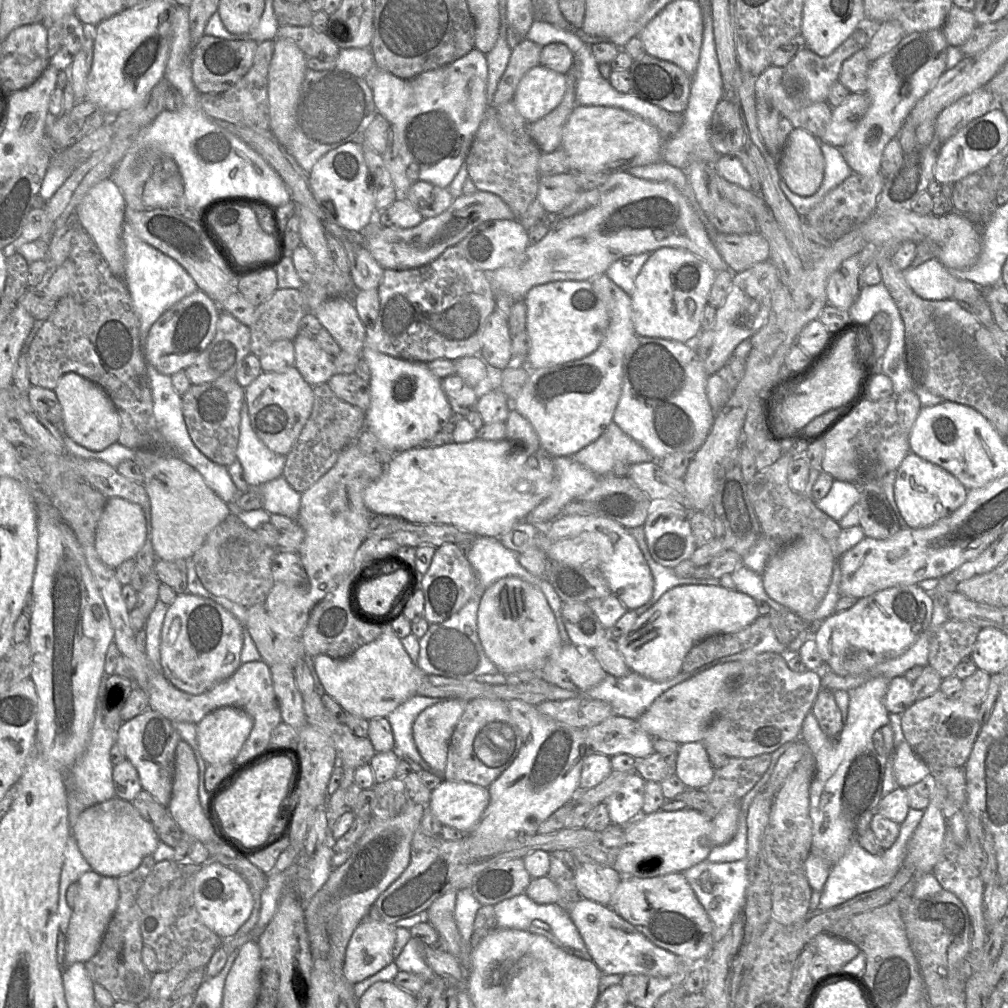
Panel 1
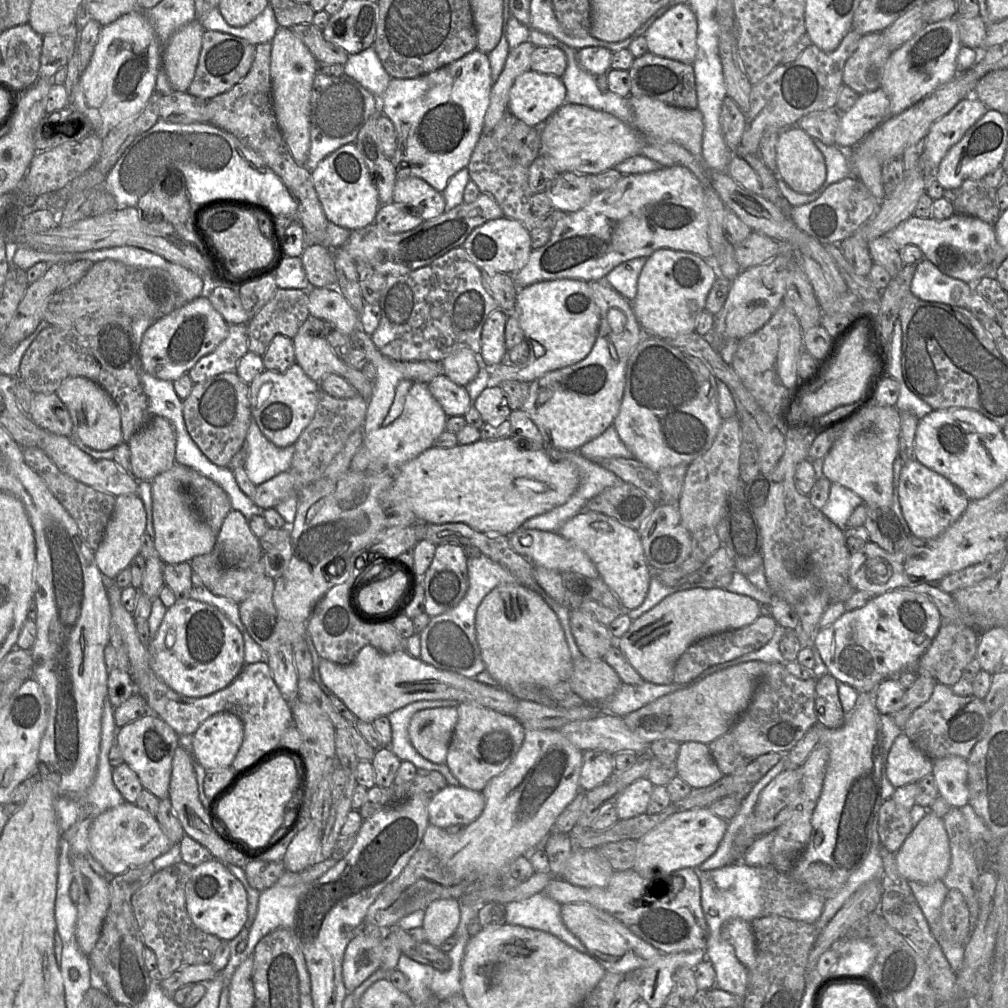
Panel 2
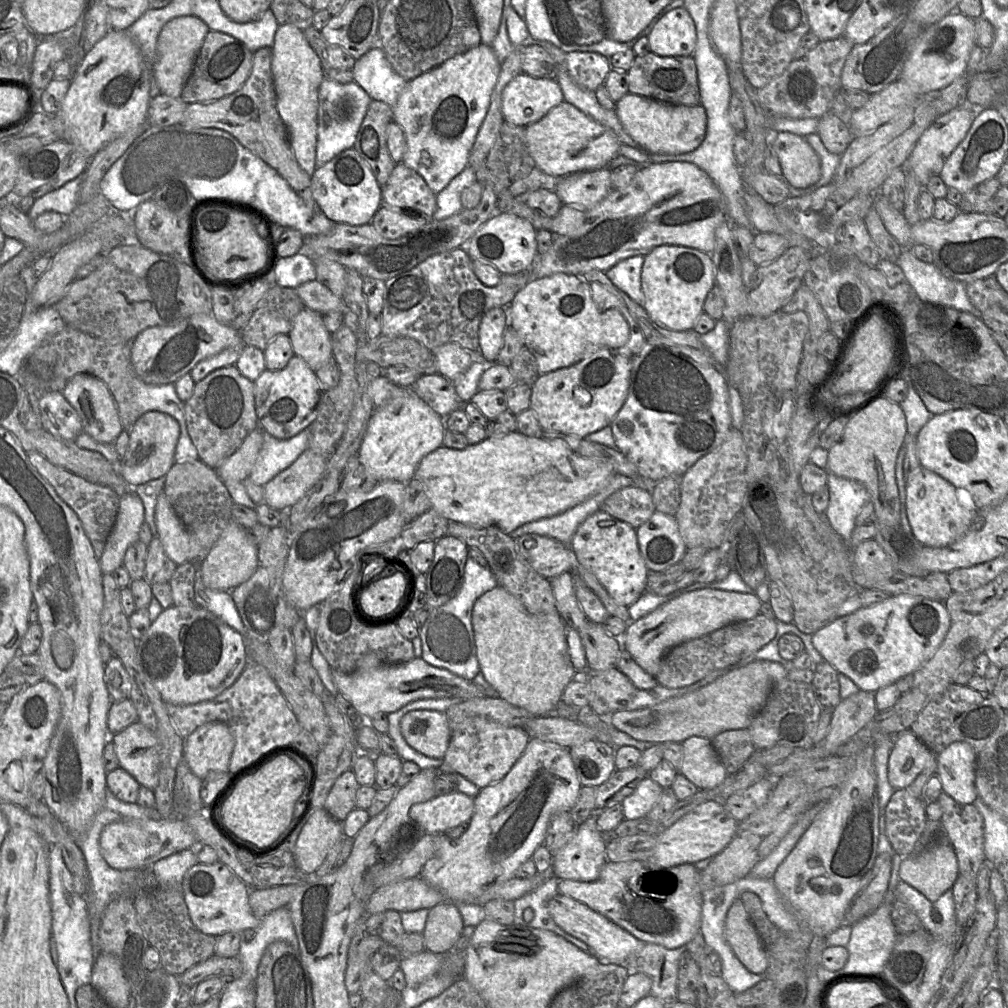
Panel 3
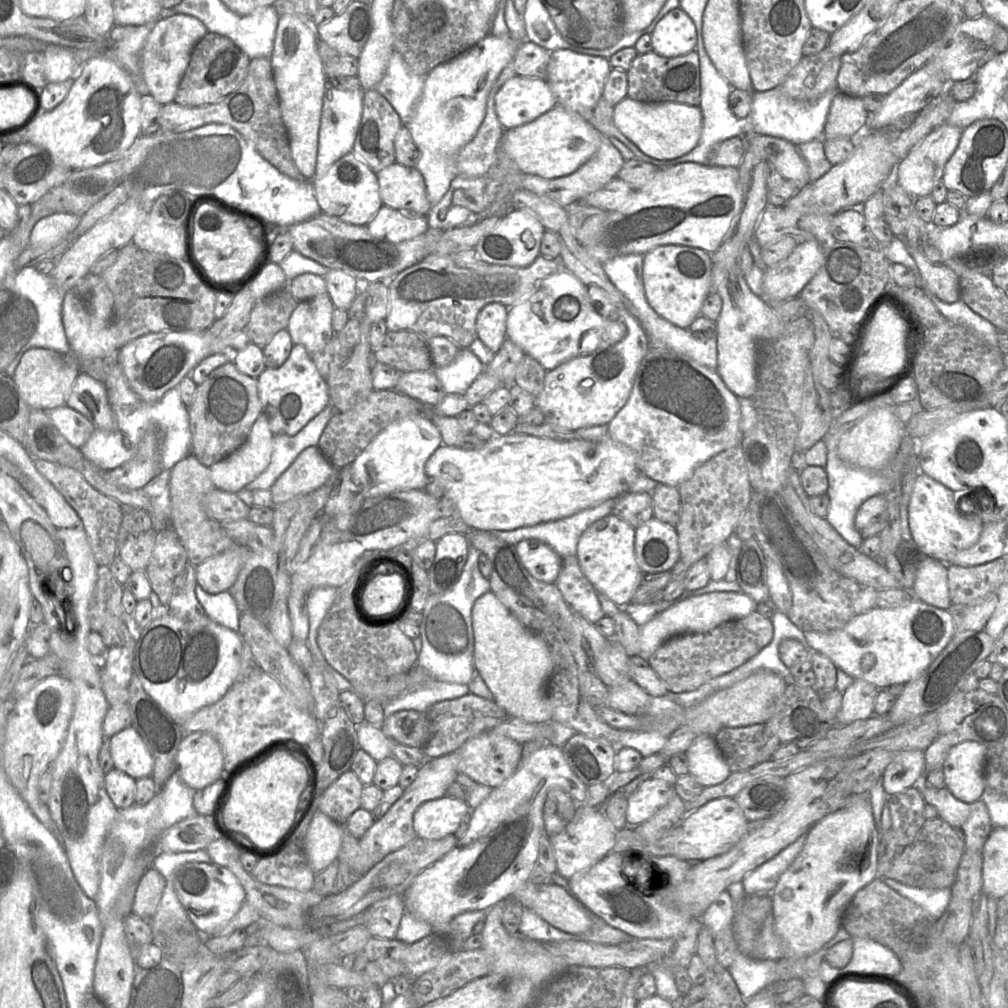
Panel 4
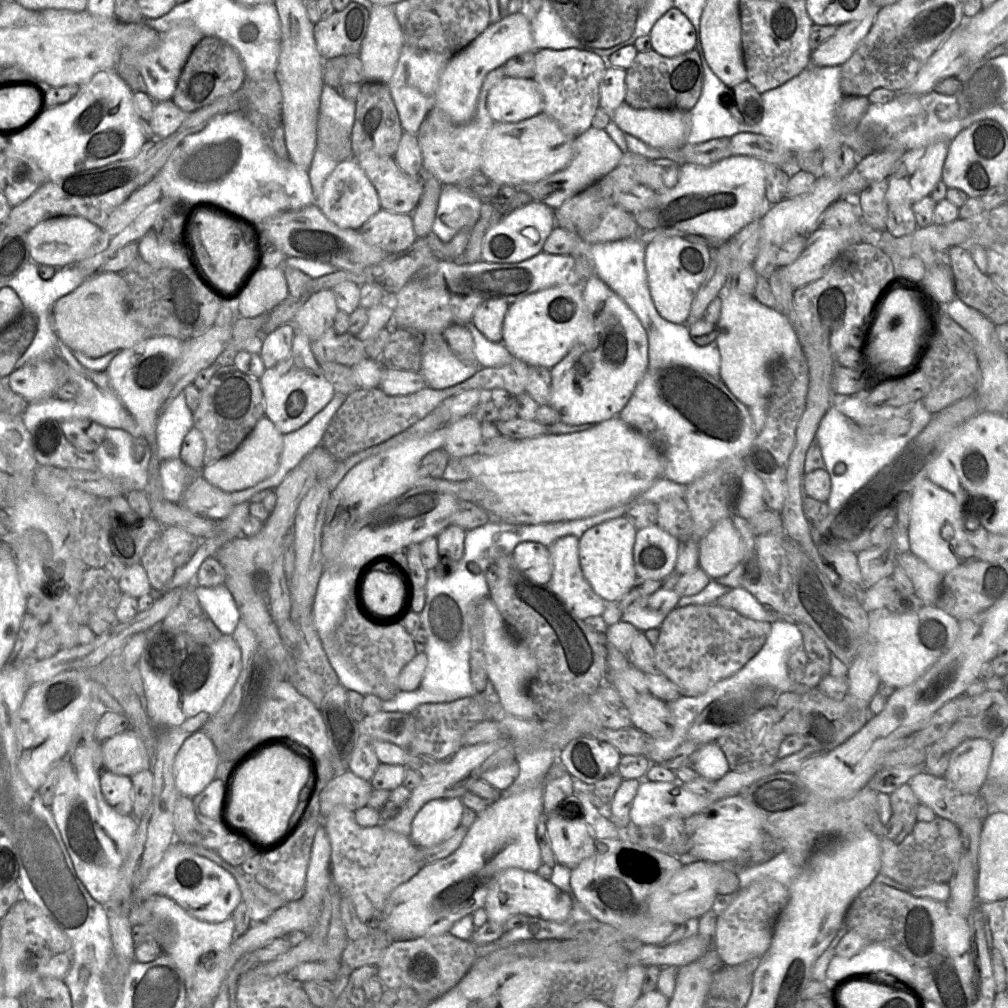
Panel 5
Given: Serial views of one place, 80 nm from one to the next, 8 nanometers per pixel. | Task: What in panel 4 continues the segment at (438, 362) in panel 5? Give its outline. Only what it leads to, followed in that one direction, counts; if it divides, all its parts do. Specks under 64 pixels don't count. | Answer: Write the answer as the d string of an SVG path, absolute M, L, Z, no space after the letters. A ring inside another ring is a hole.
M460 348L455 359L447 366L433 366L431 370L440 381L445 394L464 395L471 384L484 372L481 361L469 348Z

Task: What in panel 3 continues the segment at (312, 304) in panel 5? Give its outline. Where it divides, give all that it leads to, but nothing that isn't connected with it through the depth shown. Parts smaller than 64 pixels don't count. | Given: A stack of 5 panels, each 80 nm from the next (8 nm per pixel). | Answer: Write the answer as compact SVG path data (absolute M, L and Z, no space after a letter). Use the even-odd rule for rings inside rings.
M304 307L295 317L288 335L294 354L302 357L314 371L317 371L333 357L331 333L324 324L322 313Z

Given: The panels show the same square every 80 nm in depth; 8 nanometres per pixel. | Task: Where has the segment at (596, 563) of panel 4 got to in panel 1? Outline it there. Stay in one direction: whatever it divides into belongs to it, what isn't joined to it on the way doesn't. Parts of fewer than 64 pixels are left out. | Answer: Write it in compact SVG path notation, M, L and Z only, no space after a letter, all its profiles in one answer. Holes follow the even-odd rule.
M560 515L544 527L544 534L553 541L575 537L583 532L588 532L595 538L599 551L600 570L612 594L617 596L629 611L645 605L653 595L654 580L636 539L627 528L611 519L593 515Z

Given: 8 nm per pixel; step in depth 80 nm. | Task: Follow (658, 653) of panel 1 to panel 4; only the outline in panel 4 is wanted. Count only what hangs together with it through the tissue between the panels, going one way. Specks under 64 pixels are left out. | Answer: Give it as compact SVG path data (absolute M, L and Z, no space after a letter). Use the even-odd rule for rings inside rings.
M742 591L710 592L676 602L640 627L639 656L648 661L650 656L668 639L681 634L707 632L724 622L746 617L756 611L757 604Z

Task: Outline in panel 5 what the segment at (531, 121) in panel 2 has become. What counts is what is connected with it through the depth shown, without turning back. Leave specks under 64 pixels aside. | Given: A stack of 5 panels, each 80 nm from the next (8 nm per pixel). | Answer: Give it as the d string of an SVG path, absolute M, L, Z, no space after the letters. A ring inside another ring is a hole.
M505 77L489 91L487 108L495 123L517 123L543 113L544 101L534 79Z

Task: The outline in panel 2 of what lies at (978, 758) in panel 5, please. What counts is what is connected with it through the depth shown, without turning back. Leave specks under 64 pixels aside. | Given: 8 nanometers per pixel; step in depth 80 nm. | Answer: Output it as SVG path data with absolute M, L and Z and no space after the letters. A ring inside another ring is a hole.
M960 756L933 760L932 774L938 794L952 807L960 808L969 802L968 763Z

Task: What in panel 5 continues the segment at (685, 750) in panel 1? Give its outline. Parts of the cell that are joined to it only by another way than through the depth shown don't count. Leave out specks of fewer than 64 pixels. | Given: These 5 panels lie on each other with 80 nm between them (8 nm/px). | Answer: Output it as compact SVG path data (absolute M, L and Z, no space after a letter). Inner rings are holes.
M716 741L701 745L693 753L692 760L699 776L714 782L730 771L727 759Z

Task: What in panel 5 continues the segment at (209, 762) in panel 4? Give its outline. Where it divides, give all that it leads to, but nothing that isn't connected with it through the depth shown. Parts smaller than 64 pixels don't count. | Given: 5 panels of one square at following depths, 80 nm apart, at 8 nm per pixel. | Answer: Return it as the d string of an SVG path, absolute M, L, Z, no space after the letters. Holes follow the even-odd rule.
M204 731L188 737L176 754L173 774L177 791L194 798L216 778L219 753Z

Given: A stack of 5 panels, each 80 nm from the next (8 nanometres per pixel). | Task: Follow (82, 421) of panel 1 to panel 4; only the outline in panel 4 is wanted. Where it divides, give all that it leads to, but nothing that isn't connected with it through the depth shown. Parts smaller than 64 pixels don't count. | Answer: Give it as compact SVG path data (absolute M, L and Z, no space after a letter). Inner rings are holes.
M85 372L77 376L66 404L89 419L97 429L117 429L104 383Z

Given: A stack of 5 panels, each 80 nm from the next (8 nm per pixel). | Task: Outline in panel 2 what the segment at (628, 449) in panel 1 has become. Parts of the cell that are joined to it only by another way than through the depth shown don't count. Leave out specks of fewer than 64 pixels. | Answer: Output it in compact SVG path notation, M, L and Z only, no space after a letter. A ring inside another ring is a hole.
M613 425L609 426L597 438L582 445L579 448L579 453L597 464L608 458L633 458Z

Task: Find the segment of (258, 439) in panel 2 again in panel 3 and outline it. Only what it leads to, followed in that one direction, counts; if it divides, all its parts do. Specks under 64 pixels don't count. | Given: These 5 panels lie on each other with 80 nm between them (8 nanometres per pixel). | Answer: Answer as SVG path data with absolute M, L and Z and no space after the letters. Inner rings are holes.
M308 427L289 439L278 439L264 432L263 445L249 475L250 481L264 486L294 463L308 445Z

